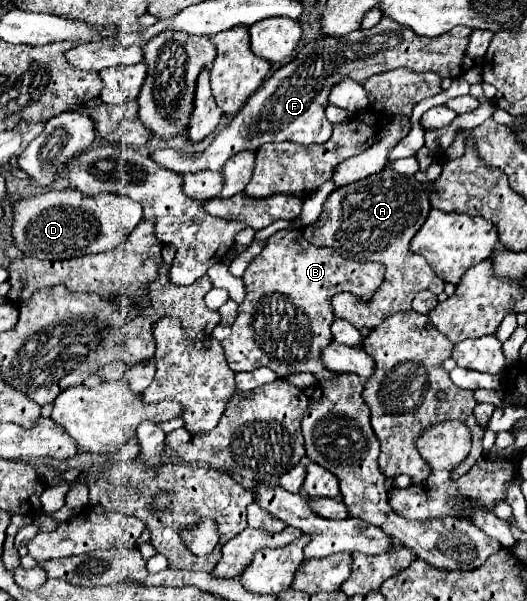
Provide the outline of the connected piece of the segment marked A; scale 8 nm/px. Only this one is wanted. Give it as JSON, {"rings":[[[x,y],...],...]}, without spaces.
{"rings":[[[382,170],[364,180],[352,182],[334,190],[322,208],[316,222],[308,224],[302,234],[316,246],[330,246],[352,260],[382,262],[386,266],[386,278],[370,300],[358,300],[343,292],[332,296],[332,308],[336,318],[352,322],[356,328],[376,328],[388,316],[412,310],[412,300],[420,290],[440,294],[444,280],[440,280],[422,256],[408,252],[408,244],[418,228],[424,224],[430,212],[430,200],[426,188],[414,180],[414,176],[402,176],[392,170]]]}

